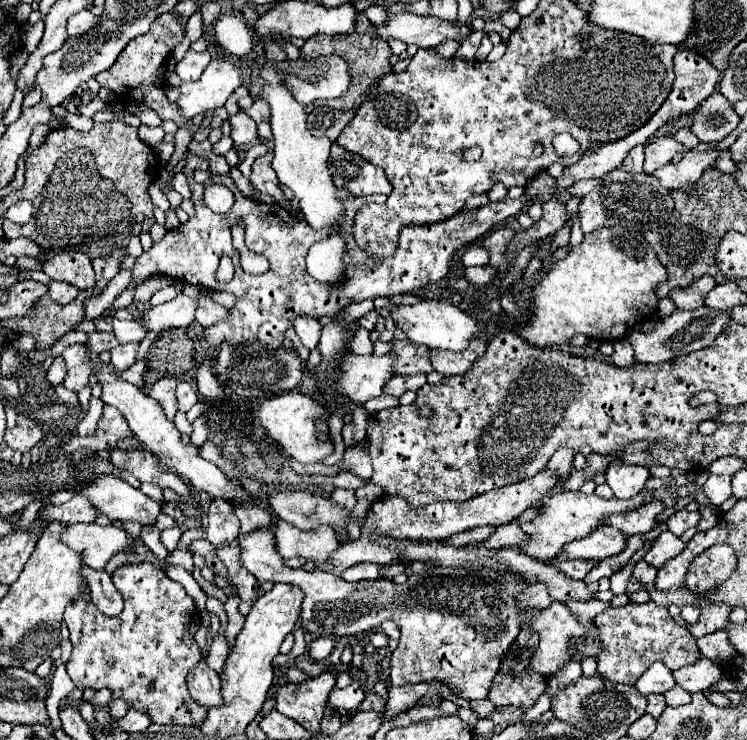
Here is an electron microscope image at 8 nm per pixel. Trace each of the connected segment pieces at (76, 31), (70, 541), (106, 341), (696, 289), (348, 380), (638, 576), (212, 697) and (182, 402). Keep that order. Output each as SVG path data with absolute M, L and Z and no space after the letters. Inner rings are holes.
M82 9L80 13L76 13L68 19L68 35L70 37L82 35L82 33L86 33L88 29L92 29L96 25L98 25L98 17L94 17L88 9Z
M78 523L68 527L62 541L74 551L84 555L84 563L92 569L104 569L110 557L116 553L132 549L136 539L122 527L98 525L98 523Z
M94 331L88 337L88 347L92 349L92 353L102 353L102 351L110 351L114 347L118 347L120 343L116 343L116 337L112 333L102 333L102 331Z
M704 275L704 279L696 279L690 287L672 291L670 299L674 299L678 309L696 311L696 309L704 307L704 295L708 295L708 291L712 291L714 287L716 287L716 281L708 275Z
M346 353L346 357L340 363L340 373L338 373L340 379L336 379L336 389L346 399L350 399L352 403L366 403L368 399L378 397L382 393L382 387L394 377L394 369L392 369L394 361L396 361L396 357L392 353L380 355L380 357L378 355L366 355L366 357L362 357L362 355Z
M638 561L634 565L634 571L632 571L632 577L642 583L644 587L652 587L654 585L654 579L656 579L656 569L650 567L646 561Z
M200 661L192 669L192 673L188 673L188 691L192 699L196 699L196 703L200 703L206 709L224 703L220 693L220 677L204 661Z
M188 381L178 383L176 397L178 397L178 411L188 411L198 401L198 387Z

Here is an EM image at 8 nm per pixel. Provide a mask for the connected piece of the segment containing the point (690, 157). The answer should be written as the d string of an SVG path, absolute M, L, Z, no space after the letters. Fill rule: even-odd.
M712 143L712 149L696 153L696 151L686 151L680 163L666 163L664 167L660 167L654 175L660 179L660 183L664 183L666 189L676 189L684 183L696 183L700 179L700 175L704 175L706 169L710 169L720 157L720 149L718 143Z

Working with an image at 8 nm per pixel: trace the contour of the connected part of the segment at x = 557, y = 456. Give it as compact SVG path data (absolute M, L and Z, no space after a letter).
M560 447L560 449L552 455L552 459L548 461L548 467L546 467L546 469L554 471L556 475L568 477L568 475L574 471L574 467L572 467L574 455L576 455L576 451L572 451L570 447Z

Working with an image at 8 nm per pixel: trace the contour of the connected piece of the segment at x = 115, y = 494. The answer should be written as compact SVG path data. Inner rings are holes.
M114 475L94 479L78 493L86 495L92 505L112 521L136 521L140 525L154 525L154 519L164 511L164 501L148 499L140 489L134 489Z

